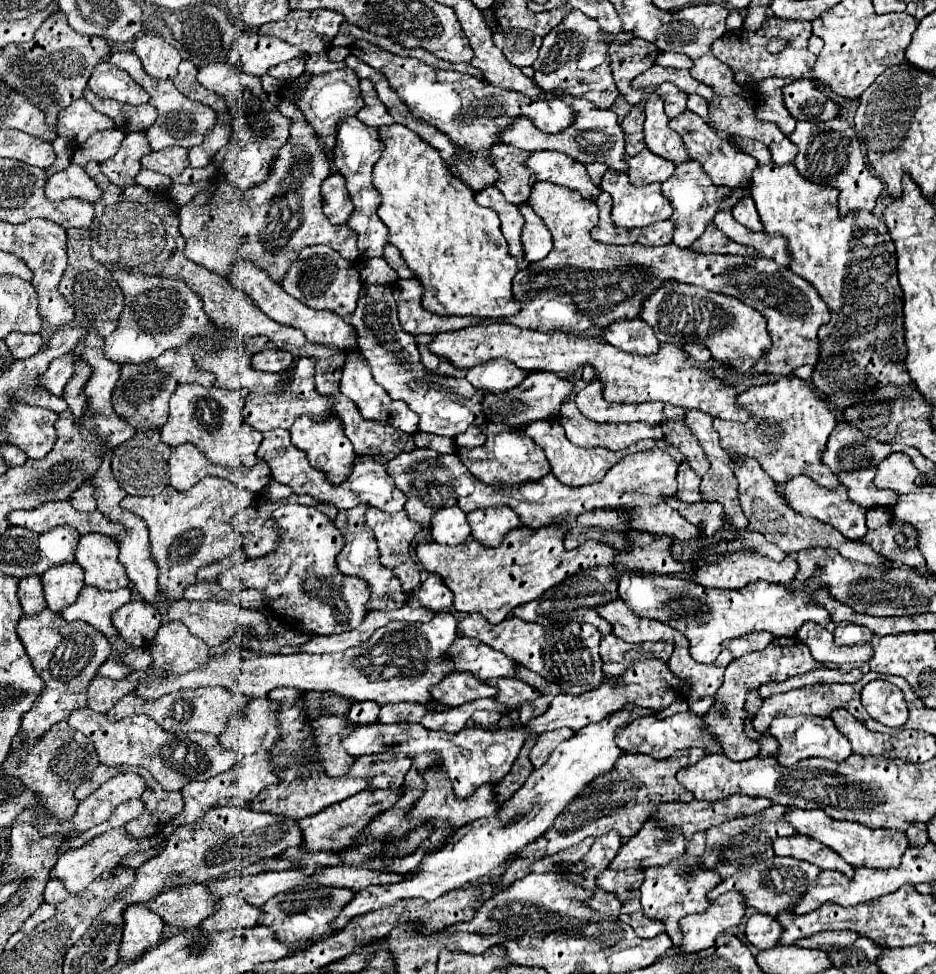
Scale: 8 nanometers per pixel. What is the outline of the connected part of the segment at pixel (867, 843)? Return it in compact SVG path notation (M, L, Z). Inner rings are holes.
M790 808L786 814L786 820L800 832L806 834L824 846L832 848L838 852L850 866L868 866L868 868L896 868L900 866L900 858L904 850L908 848L908 838L904 832L898 830L872 830L868 826L860 826L858 822L840 822L834 818L828 818L824 810L800 810L800 808Z

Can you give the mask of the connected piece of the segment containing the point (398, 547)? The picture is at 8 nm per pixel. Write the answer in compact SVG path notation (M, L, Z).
M368 508L368 512L366 512L366 524L372 528L372 532L374 532L376 540L378 540L380 562L382 562L386 568L392 568L392 570L398 568L398 566L404 566L404 570L396 570L394 574L400 578L404 592L408 592L408 594L414 592L414 588L420 584L420 574L418 574L416 562L414 562L412 556L410 556L410 544L412 544L414 536L424 530L424 526L412 522L412 520L408 518L406 510L388 514L388 512L382 512L382 510L376 510L376 508Z

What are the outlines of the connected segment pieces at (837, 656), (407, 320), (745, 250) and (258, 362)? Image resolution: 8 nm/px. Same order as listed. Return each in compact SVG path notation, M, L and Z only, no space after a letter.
M806 622L798 630L798 640L804 642L814 660L818 662L834 662L834 664L848 664L848 662L868 662L872 658L872 646L836 646L832 634L816 626L816 622Z
M416 278L410 280L396 280L394 282L394 296L398 302L398 316L402 330L408 334L440 334L448 330L460 330L468 324L480 322L480 318L472 316L438 316L422 308L420 296L422 296L422 286Z
M710 224L708 230L704 230L704 234L694 242L692 250L698 252L698 254L740 254L740 256L754 256L754 250L750 246L742 246L742 244L730 240L714 224Z
M266 348L266 350L252 356L250 366L260 372L280 374L280 372L286 372L292 366L292 362L294 362L292 354L288 354L284 350L276 350L276 348Z

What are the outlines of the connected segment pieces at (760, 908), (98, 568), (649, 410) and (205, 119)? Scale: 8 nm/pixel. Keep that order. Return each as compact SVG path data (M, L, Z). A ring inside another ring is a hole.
M772 856L764 862L756 862L744 870L738 870L736 874L724 878L714 890L708 892L708 900L716 900L720 894L736 890L744 894L744 900L748 902L750 908L754 908L760 914L768 916L778 916L780 912L788 912L798 898L806 892L806 888L818 878L818 866L796 860L796 858L782 858L782 856Z
M82 536L76 548L76 562L84 568L88 586L118 590L130 584L124 566L118 562L118 544L108 536Z
M594 380L584 390L576 394L576 404L580 412L594 422L648 422L660 424L664 414L664 402L648 402L648 404L608 404L602 398L602 384Z
M118 52L118 54L110 54L108 58L114 66L126 70L134 80L136 84L140 84L148 94L150 94L150 104L156 106L158 110L158 118L156 122L148 128L146 132L146 138L150 142L150 148L152 150L162 150L162 148L168 148L168 146L182 146L182 148L192 148L192 146L198 146L202 144L204 140L204 134L208 132L210 126L214 126L214 110L210 106L204 106L200 102L194 102L194 100L188 100L184 94L178 92L178 88L174 86L174 82L166 80L156 80L152 76L148 76L142 68L142 62L136 54L132 52Z

